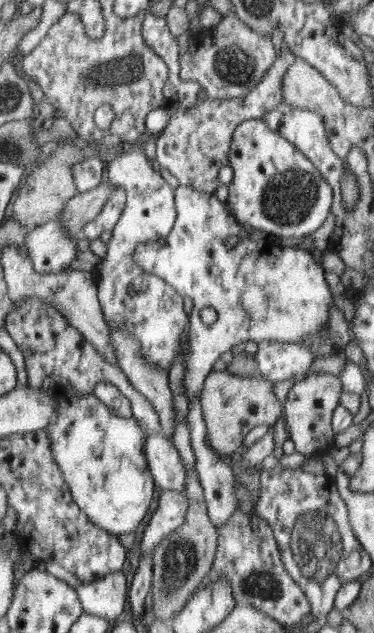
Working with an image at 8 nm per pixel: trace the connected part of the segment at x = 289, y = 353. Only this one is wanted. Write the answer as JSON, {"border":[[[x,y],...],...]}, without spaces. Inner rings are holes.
{"border":[[[298,343],[263,344],[254,354],[258,375],[272,383],[306,376],[314,358],[305,344]]]}

